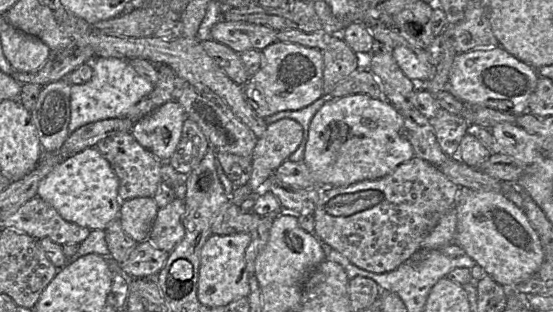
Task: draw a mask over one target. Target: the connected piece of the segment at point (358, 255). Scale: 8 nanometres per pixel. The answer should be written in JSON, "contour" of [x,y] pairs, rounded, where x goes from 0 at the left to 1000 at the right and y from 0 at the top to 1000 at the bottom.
{"contour":[[[749,503],[738,519],[722,529],[709,554],[680,577],[658,577],[629,596],[615,599],[579,599],[579,628],[568,673],[568,747],[580,772],[591,779],[600,795],[624,821],[637,846],[675,875],[705,872],[732,843],[745,817],[761,795],[761,779],[778,740],[788,724],[797,696],[826,647],[826,619],[832,599],[814,580],[788,532],[758,506]]]}

